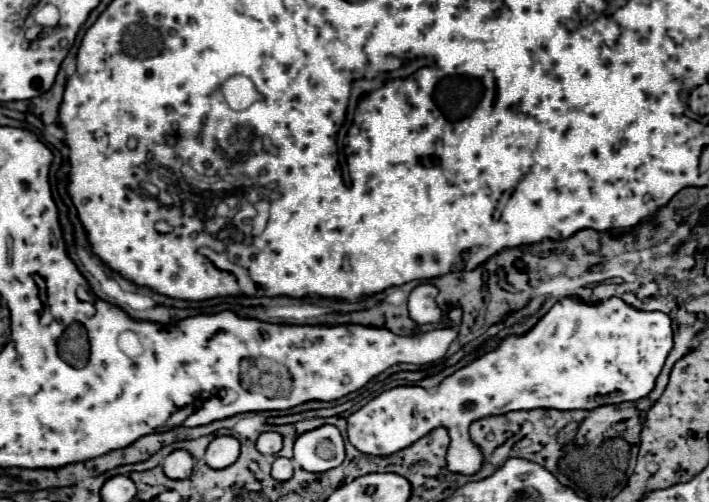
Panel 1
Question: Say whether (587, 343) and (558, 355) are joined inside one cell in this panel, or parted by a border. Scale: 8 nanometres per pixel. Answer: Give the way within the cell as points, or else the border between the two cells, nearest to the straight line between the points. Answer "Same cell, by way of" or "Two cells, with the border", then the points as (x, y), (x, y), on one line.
Same cell, by way of (573, 349)

